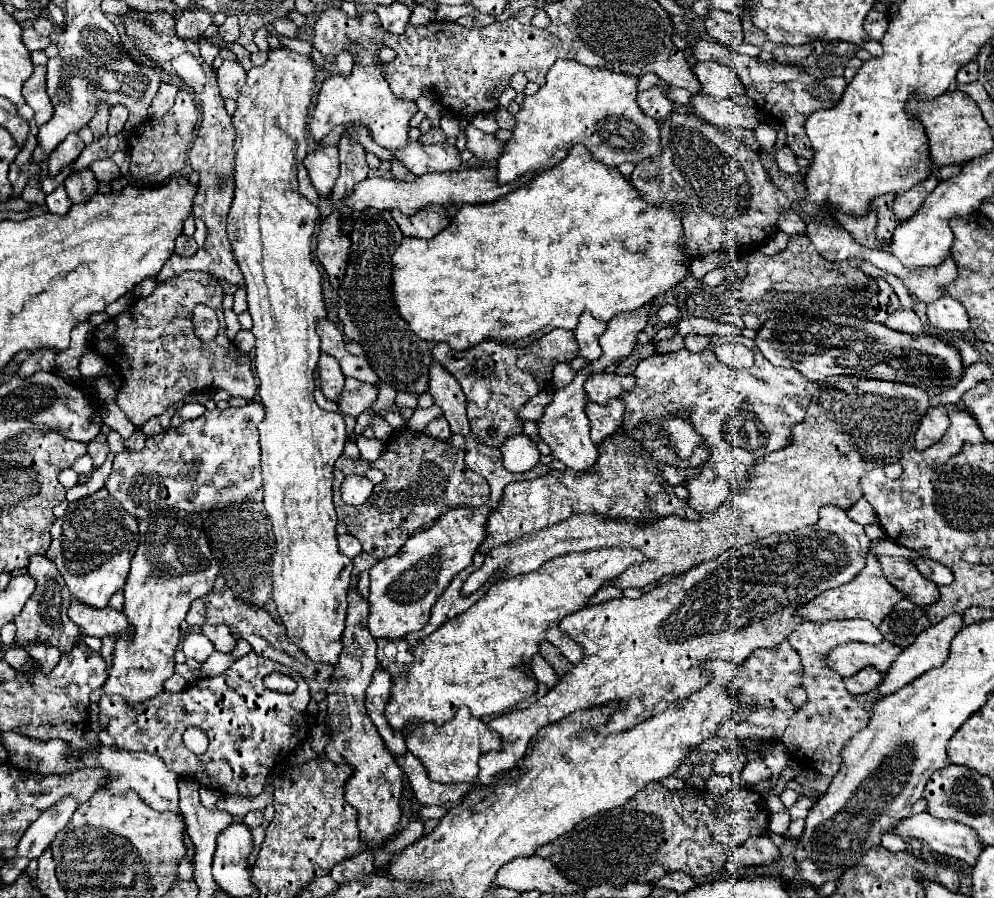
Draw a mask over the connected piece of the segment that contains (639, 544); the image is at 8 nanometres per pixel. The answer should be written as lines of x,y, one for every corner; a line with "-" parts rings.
833,378
825,380
813,394
813,400
807,408
807,414
803,422
795,424
791,430
791,444
783,450
771,452
749,468
749,480
737,488
731,490
727,500
711,514
699,514
699,520
687,520
683,516
665,516
661,520
655,520
651,524
633,524
625,518
609,518
609,516
589,516
589,514
573,514
571,518
553,524
549,528
531,532
527,536
521,536
517,540
511,540
507,544
501,544
489,552
483,566
475,570
463,584
461,596
473,594
477,588
481,588
489,578
493,578
493,572
501,570
501,580
513,578
520,574
527,574
539,568
539,562
547,562
555,556
563,556
569,552
583,552
583,550
597,550
597,548
639,548
645,554
645,562
629,566
623,574
619,574
613,582
609,580
609,586
615,588
643,588
651,582
657,582
663,576
677,576
683,574
697,564
705,560
713,560
719,554
723,554
729,548
741,548
749,542
757,542
771,534
785,534
799,530
803,526
813,526
817,522
819,508
825,504
839,506
839,508
851,508
861,496
861,478
877,466
887,466
891,462
897,462
905,452
913,448
917,424
921,422
921,416
929,408
929,396
925,390
919,390
909,384
895,384
885,380
851,380
851,378

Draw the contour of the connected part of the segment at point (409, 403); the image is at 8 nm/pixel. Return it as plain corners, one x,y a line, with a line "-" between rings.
397,392
395,406
399,406
399,408
417,408
417,396
409,396
409,392

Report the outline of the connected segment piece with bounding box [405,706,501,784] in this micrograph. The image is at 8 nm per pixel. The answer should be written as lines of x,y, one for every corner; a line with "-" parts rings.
461,706
457,716
451,722
445,722
443,726
435,726
435,724
415,726
405,736
405,746
415,758
421,760
429,780
449,784
449,782
473,782
479,772
477,766
479,756
483,752
501,748
501,740
497,740
497,732
491,732
485,722
473,718
469,714
469,708

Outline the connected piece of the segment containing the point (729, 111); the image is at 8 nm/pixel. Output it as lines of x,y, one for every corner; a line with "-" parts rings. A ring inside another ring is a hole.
693,96
693,108
691,112
701,114
707,122
715,126
727,126
727,128
747,128
755,130
759,126
757,110
755,108
743,108
737,106
731,100
717,100
713,96

